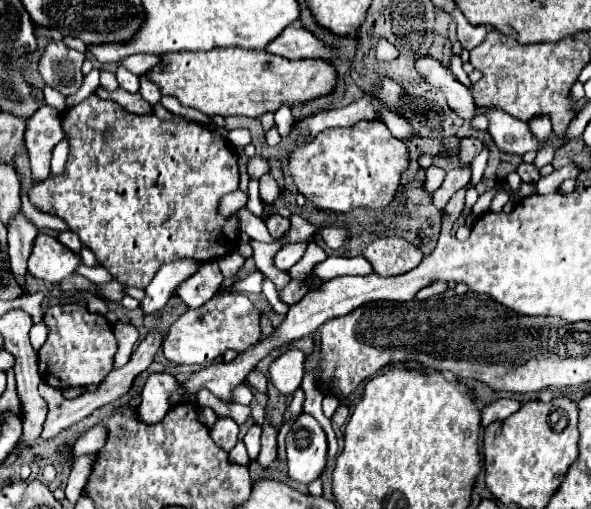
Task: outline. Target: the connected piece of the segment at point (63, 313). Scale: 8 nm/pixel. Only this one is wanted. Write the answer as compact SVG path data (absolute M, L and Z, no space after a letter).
M60 303L48 307L44 313L48 325L48 339L38 351L40 377L52 387L84 387L98 383L96 369L108 367L108 352L117 351L117 341L108 319L98 313L90 313L78 303Z

